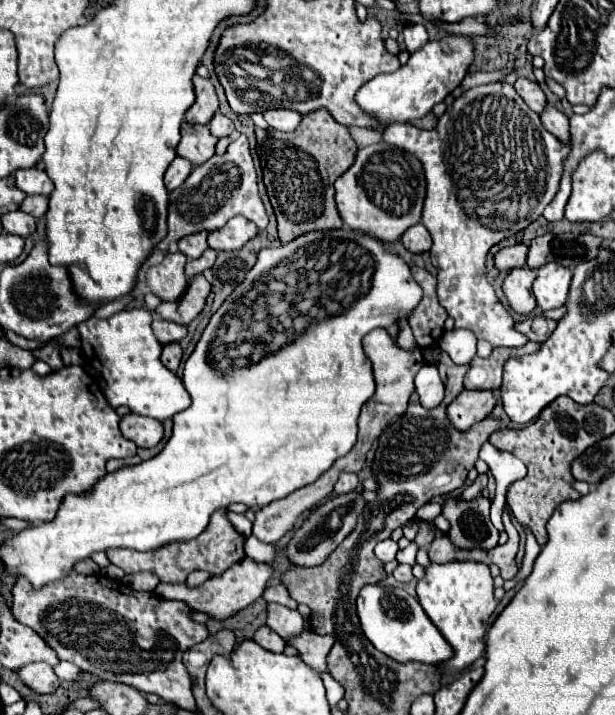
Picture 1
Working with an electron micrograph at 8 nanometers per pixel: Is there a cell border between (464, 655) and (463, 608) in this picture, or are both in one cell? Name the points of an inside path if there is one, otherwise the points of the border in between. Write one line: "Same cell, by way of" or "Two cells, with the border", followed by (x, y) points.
Same cell, by way of (449, 629)

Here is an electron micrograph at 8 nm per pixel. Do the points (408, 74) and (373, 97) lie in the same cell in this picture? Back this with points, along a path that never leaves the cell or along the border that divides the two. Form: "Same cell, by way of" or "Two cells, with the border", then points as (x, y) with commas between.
Same cell, by way of (402, 87)

